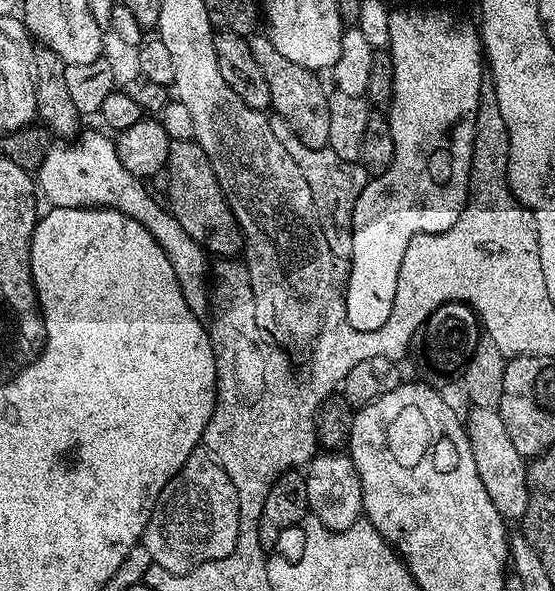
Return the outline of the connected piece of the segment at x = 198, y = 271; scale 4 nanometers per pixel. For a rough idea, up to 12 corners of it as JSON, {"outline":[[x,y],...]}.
{"outline":[[106,133],[47,149],[37,186],[52,207],[120,210],[169,256],[181,296],[211,310],[207,251]]}

